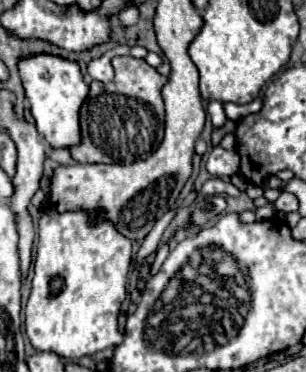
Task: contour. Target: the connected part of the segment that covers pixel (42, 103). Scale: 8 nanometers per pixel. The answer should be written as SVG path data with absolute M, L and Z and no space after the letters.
M34 56L20 60L20 76L24 82L26 98L36 120L38 132L52 148L70 148L80 142L80 106L88 96L88 86L80 76L76 62L58 56Z

